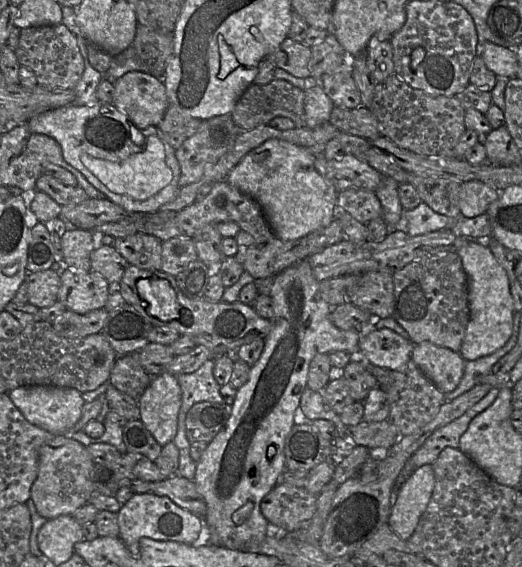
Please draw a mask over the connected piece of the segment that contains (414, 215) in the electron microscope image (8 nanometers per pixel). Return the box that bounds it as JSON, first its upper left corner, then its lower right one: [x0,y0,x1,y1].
[396,202,456,236]

